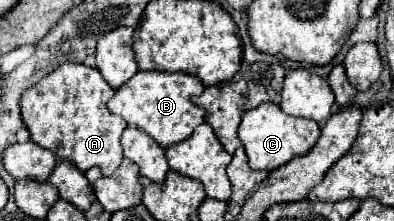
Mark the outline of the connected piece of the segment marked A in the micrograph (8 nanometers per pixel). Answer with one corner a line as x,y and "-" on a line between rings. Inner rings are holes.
66,62
24,92
20,100
22,120
32,140
52,150
56,158
70,160
82,172
100,166
104,176
112,176
122,162
120,136
126,128
126,122
106,108
112,94
114,90
96,68

